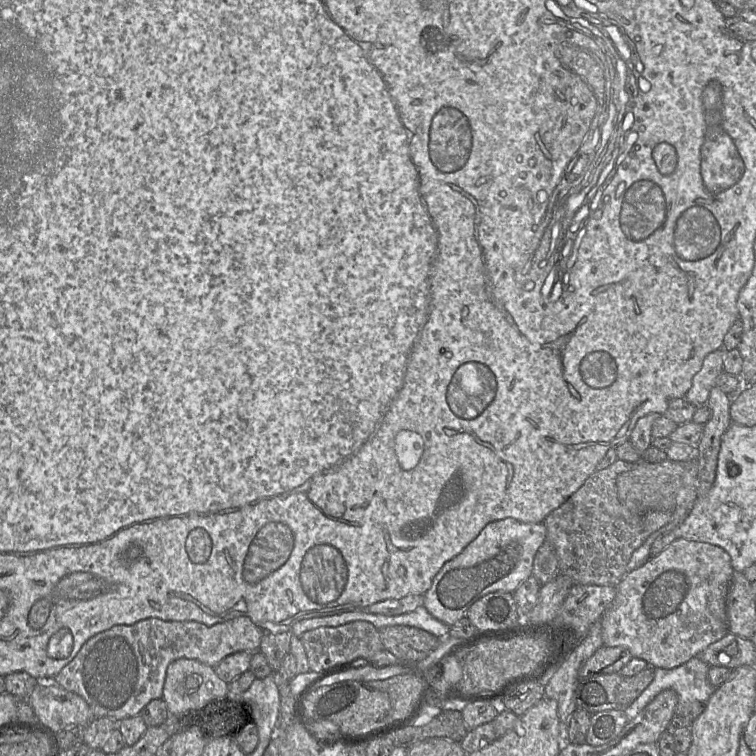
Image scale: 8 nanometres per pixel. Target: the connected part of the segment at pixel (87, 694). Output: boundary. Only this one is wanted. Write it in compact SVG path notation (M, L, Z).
M246 616L206 625L197 621L165 621L147 618L132 625L115 625L100 632L81 647L77 655L55 676L53 683L82 697L94 717L108 717L121 721L139 715L153 699L162 698L168 665L180 658L195 659L215 668L225 657L236 652L258 651L263 630Z

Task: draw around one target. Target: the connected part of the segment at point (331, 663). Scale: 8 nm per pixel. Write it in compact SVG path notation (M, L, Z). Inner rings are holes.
M354 621L335 627L319 627L304 632L300 639L307 655L310 670L318 672L318 674L358 660L379 662L382 657L379 659L373 657L385 650L379 630L367 621Z

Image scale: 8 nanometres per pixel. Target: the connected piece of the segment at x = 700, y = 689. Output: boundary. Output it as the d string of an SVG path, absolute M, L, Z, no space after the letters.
M698 656L672 668L655 668L654 679L629 706L623 708L628 720L634 719L660 692L675 690L678 704L675 715L682 715L682 708L693 701L707 702L715 689L709 682L710 666Z

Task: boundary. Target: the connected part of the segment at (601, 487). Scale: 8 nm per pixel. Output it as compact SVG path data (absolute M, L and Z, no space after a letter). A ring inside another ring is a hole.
M617 459L610 466L595 471L575 493L561 506L548 514L544 520L547 529L546 540L555 549L559 562L559 574L570 577L574 584L616 587L627 574L627 565L633 552L652 533L671 521L672 512L670 511L632 512L619 501L616 479L619 474L633 468L634 463L636 462Z

